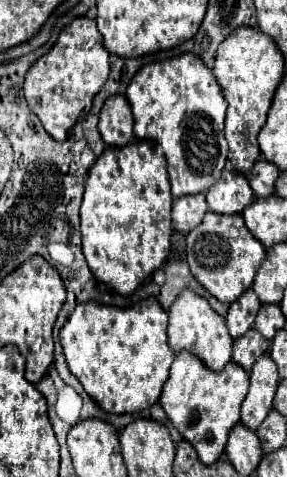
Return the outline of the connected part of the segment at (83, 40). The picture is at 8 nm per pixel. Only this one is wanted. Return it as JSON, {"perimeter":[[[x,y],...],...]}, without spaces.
{"perimeter":[[[80,16],[68,24],[56,44],[38,58],[24,82],[24,96],[30,110],[40,118],[44,130],[58,142],[66,140],[74,124],[90,110],[94,96],[106,84],[110,72],[110,52],[102,46],[102,34],[98,32],[96,20]]]}

